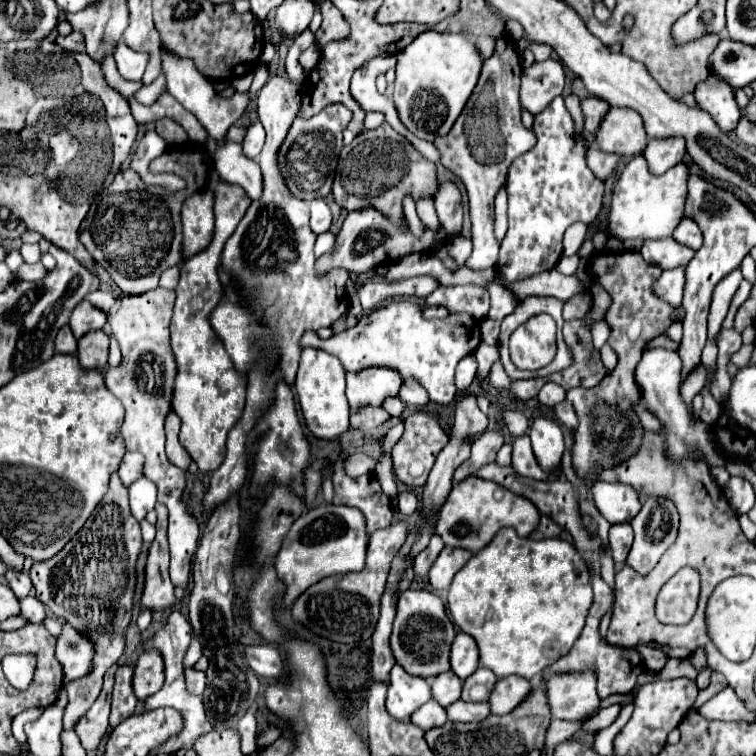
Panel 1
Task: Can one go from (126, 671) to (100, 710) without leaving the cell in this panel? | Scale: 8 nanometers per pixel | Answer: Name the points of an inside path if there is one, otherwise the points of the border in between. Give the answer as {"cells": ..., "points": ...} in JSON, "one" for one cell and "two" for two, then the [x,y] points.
{"cells":"two","points":[[110,729],[109,716],[111,713],[111,696],[113,695],[115,676],[119,667]]}

